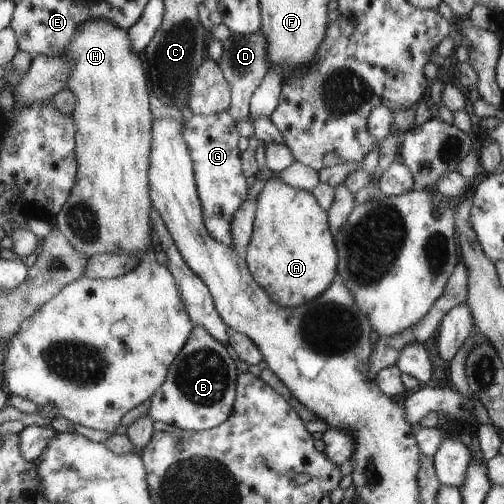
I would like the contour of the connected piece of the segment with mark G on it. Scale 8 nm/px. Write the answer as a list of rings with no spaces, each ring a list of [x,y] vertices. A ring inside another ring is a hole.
[[[231,113],[194,115],[183,122],[186,144],[191,149],[191,158],[195,162],[195,182],[198,186],[199,200],[203,206],[203,221],[208,234],[224,246],[234,247],[231,225],[235,213],[243,206],[248,196],[246,176],[240,168],[240,150],[238,150],[239,128]]]

